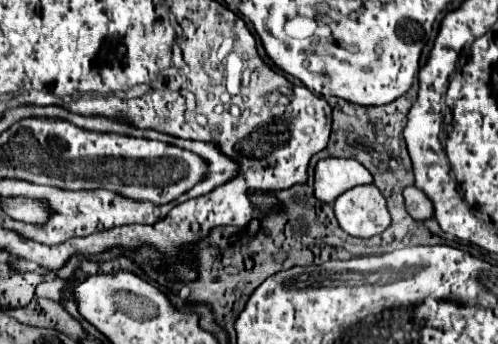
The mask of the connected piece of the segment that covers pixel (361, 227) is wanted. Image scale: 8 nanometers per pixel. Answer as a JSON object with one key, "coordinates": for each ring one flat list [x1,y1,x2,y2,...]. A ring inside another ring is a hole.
{"coordinates":[[360,185,342,193,334,201,340,227,352,237,370,239,390,225,386,199,376,185]]}

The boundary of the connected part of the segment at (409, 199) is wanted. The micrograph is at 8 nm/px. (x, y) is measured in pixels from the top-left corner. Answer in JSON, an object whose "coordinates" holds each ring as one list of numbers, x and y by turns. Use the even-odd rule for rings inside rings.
{"coordinates":[[408,185,404,189,404,201,406,201,406,211,412,215,416,221,426,221,432,217,432,201,414,185]]}

